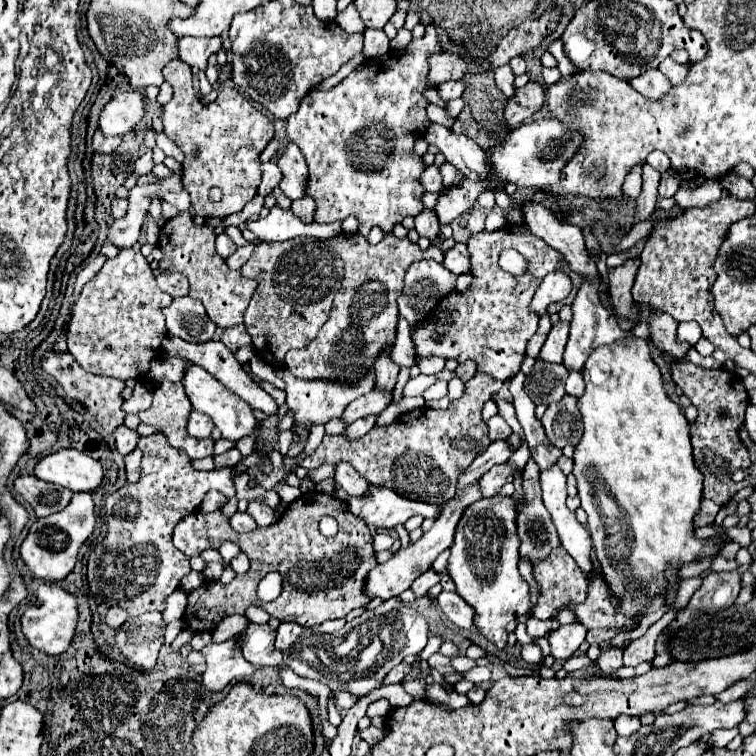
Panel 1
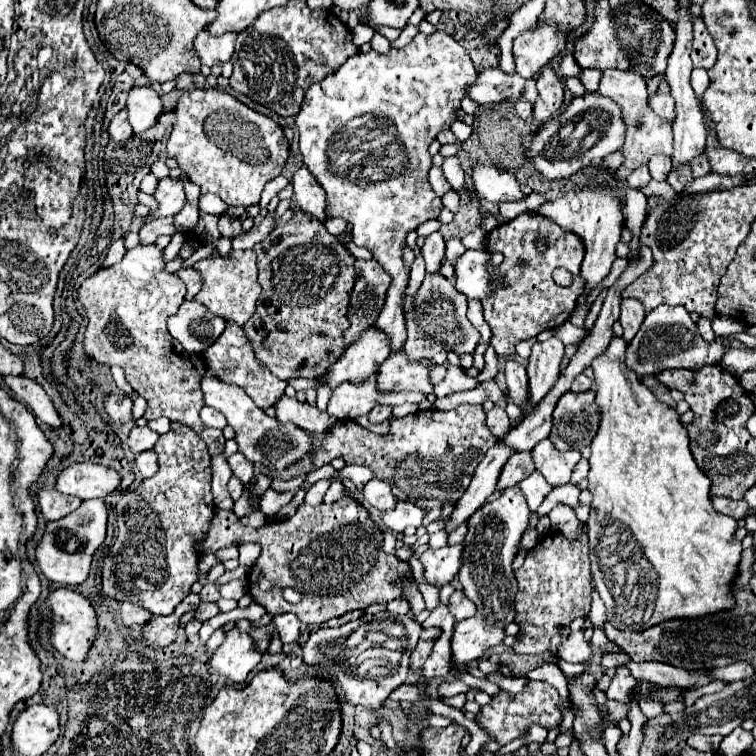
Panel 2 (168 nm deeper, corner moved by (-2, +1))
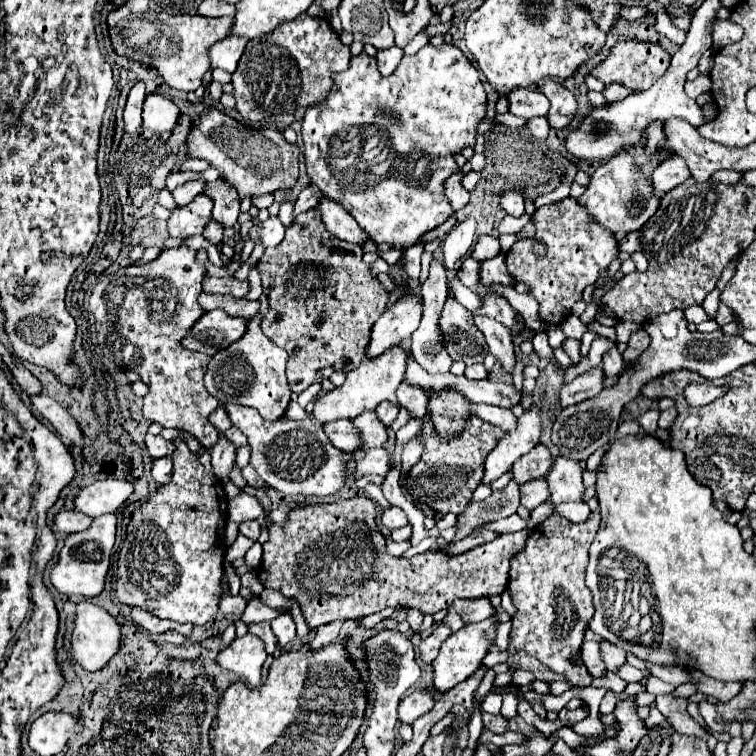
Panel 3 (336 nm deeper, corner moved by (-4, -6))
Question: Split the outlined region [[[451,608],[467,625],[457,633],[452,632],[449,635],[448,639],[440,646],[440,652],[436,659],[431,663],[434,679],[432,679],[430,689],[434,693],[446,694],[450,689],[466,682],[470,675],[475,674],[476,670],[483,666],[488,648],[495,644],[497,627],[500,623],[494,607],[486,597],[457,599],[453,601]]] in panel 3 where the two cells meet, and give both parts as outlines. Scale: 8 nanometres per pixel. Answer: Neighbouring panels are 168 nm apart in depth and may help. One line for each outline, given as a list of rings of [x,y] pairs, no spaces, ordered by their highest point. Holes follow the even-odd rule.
[[[486,597],[457,599],[453,601],[451,608],[467,624],[485,621],[485,619],[492,617],[496,613]]]
[[[497,614],[478,623],[469,623],[457,633],[452,632],[448,639],[440,646],[440,652],[431,666],[433,669],[433,678],[430,689],[434,693],[446,694],[460,683],[466,682],[470,675],[475,674],[483,666],[483,660],[488,653],[488,648],[495,644],[497,637],[497,627],[500,621]]]

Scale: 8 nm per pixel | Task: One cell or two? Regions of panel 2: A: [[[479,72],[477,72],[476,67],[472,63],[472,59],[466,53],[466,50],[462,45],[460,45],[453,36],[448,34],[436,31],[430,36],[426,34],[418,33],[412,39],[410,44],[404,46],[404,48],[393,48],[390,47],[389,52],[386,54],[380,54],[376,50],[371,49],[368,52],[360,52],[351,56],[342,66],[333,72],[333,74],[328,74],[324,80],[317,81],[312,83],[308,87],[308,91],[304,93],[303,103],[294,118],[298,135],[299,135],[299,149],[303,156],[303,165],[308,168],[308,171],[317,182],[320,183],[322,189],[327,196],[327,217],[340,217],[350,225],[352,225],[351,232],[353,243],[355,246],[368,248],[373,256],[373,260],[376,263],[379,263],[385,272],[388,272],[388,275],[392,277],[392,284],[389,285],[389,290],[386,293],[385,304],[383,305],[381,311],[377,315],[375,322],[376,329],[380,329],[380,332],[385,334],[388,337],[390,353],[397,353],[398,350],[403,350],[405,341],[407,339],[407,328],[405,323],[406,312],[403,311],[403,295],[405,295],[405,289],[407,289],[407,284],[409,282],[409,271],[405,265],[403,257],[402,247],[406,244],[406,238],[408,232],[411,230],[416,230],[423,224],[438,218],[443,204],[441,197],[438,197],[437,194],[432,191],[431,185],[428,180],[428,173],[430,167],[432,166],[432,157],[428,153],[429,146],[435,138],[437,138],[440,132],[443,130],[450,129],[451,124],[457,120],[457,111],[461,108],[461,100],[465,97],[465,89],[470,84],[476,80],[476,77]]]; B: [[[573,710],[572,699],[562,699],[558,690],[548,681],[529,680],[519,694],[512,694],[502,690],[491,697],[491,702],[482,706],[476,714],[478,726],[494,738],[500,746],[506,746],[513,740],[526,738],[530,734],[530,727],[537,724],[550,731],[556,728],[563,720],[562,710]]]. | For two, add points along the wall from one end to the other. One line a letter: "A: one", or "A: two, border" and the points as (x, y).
A: one
B: one

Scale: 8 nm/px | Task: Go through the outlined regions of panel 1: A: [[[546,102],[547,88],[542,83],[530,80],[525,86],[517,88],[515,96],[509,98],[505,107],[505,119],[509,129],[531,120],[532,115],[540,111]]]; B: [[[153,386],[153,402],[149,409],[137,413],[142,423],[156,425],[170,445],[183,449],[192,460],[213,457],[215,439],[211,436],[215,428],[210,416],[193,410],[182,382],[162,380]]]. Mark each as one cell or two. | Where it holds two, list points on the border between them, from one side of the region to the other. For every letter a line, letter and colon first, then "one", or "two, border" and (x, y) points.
A: one
B: two, border (193, 410), (189, 414), (186, 423), (187, 431), (197, 437), (211, 436)

